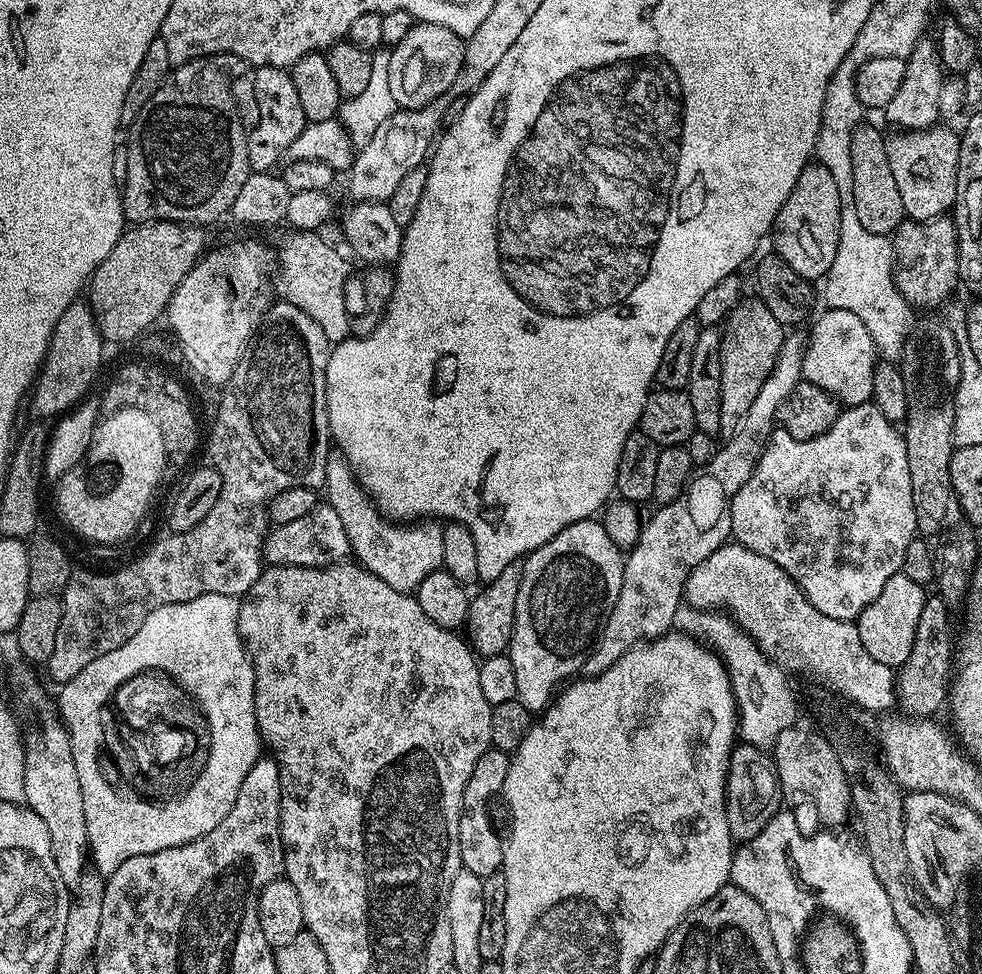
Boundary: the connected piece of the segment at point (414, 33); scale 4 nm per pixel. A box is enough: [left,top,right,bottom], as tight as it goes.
[387,22,464,109]

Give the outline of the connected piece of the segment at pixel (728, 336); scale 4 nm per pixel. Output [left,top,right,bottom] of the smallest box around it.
[720,298,785,437]

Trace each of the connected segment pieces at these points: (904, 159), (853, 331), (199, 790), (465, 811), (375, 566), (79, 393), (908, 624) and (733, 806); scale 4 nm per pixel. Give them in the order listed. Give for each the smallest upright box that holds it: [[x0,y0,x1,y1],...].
[[886,126,959,220],[803,308,878,405],[58,594,262,876],[458,748,511,877],[323,459,443,594],[30,303,105,418],[854,574,926,670],[726,743,782,842]]

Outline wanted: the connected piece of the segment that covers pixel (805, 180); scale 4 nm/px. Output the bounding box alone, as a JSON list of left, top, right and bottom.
[770,162,840,282]

